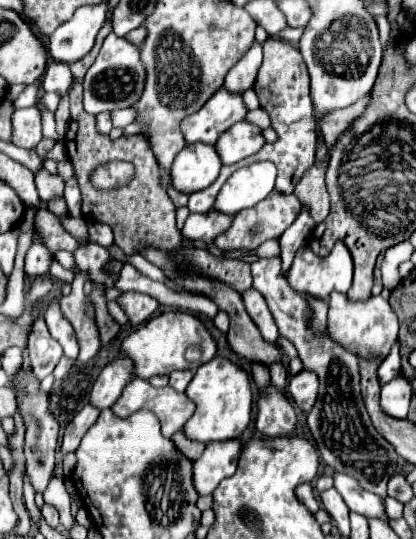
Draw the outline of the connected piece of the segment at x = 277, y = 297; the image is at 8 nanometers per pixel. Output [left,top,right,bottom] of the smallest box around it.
[251,258,398,500]

